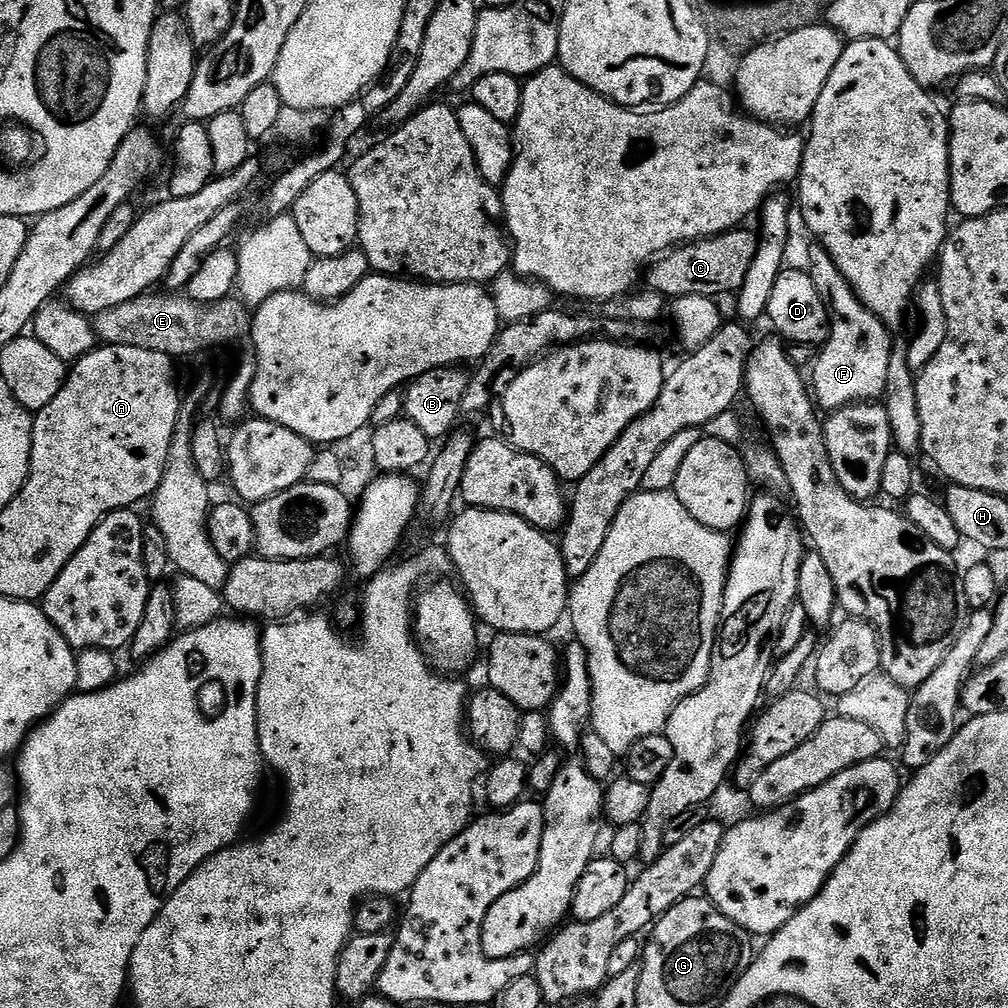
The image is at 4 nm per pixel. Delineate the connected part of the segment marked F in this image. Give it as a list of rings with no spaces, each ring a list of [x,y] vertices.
[[[812,242],[808,248],[806,271],[818,294],[828,305],[830,317],[827,341],[819,349],[815,363],[810,368],[810,388],[815,403],[823,411],[825,408],[825,413],[831,414],[847,404],[879,401],[888,388],[890,358],[894,351],[893,333],[856,297],[850,282],[846,282],[830,254],[818,242]]]

